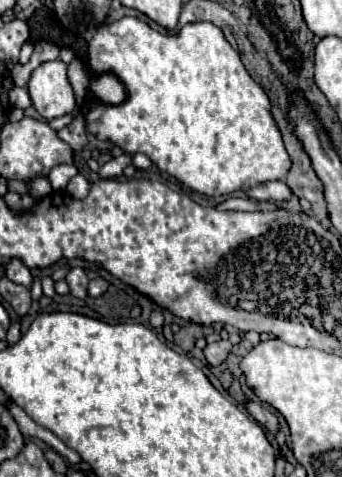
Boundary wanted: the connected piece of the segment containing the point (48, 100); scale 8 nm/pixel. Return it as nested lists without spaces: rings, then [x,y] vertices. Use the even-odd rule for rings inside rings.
[[[53,60],[41,64],[27,84],[33,106],[45,120],[53,120],[71,114],[77,108],[73,86],[67,78],[67,64],[63,60]]]

